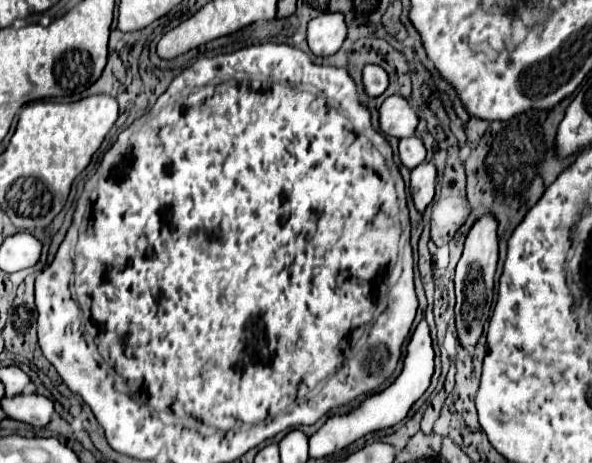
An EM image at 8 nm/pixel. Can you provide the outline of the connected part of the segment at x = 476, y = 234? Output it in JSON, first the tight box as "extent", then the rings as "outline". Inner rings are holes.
{"extent":[455,213,499,347],"outline":[[[493,213],[481,215],[475,225],[469,229],[465,239],[463,255],[455,267],[455,319],[457,319],[457,333],[463,347],[473,347],[477,339],[481,337],[483,325],[489,319],[491,303],[493,303],[493,277],[499,257],[499,245],[497,245],[497,217]]]}

